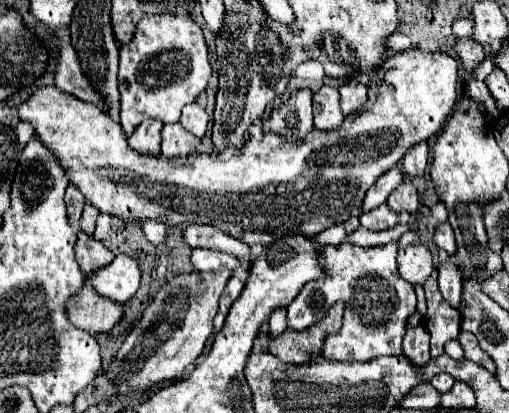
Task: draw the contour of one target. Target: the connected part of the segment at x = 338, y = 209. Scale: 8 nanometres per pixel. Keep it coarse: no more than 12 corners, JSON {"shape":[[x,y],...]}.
{"shape":[[411,48],[339,130],[165,158],[97,106],[19,106],[99,212],[269,246],[357,214],[443,130],[457,62]]}

